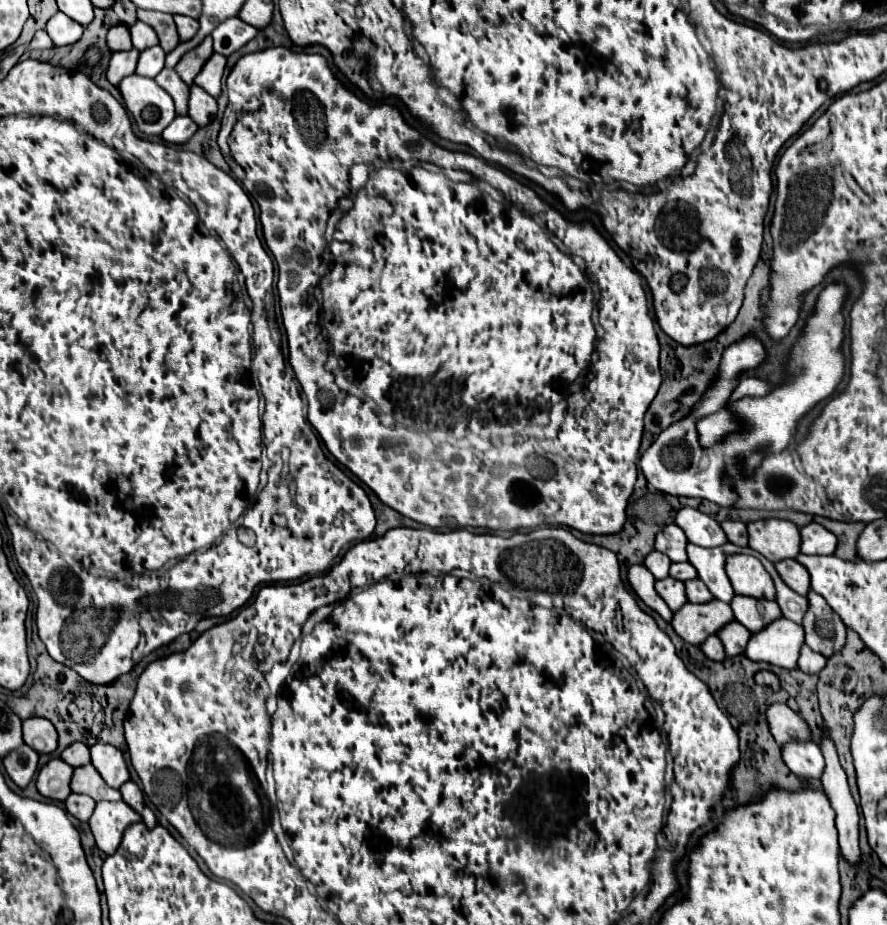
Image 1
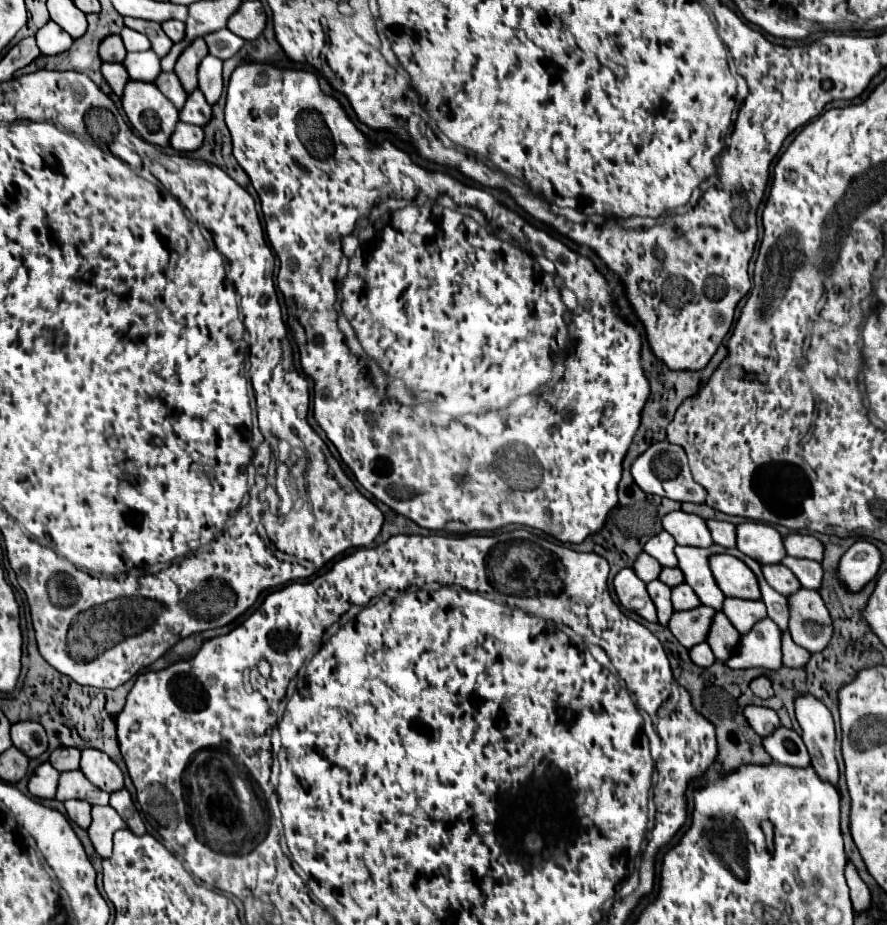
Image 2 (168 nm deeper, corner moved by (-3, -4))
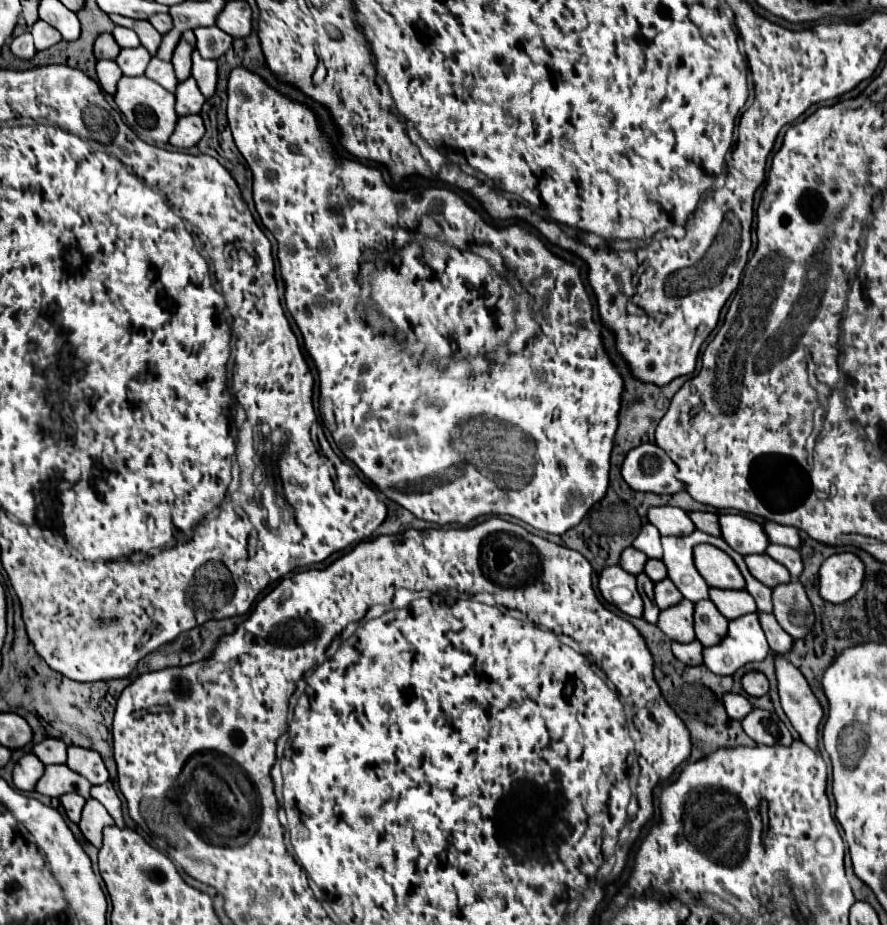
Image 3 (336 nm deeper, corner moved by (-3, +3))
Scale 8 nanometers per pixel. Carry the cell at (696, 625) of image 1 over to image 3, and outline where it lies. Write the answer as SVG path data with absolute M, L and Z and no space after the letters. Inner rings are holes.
M682 600L680 604L660 612L658 626L674 642L692 642L696 638L692 614L694 614L694 604L690 600Z

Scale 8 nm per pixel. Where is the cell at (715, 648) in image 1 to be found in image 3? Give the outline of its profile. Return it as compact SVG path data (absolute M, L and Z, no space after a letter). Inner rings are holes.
M694 640L694 642L688 642L688 644L678 644L678 642L672 644L674 656L676 656L680 662L688 664L688 666L698 666L698 664L702 664L702 648L704 648L704 646L702 646L700 640Z

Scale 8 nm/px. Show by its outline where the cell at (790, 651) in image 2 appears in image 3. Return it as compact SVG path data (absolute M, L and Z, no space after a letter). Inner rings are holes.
M760 614L760 624L766 632L772 652L780 656L788 656L794 640L788 636L788 632L782 632L782 626L778 624L778 620L774 620L774 614Z

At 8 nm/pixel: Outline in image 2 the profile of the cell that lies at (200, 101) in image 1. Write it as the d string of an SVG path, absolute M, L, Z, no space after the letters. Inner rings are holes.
M200 89L192 91L188 95L182 111L180 111L180 119L184 123L192 123L192 125L200 125L202 127L202 125L206 125L210 121L210 117L212 117L212 107L206 103L202 91Z

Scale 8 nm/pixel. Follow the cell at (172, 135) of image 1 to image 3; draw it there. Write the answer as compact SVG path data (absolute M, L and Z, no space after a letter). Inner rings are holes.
M182 116L178 118L176 130L170 136L170 144L176 148L192 148L204 136L204 122L200 116Z

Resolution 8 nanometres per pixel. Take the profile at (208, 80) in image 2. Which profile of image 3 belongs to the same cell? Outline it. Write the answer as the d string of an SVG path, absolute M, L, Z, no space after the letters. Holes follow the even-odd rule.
M194 50L192 54L192 76L198 82L200 92L204 94L204 98L212 98L216 92L216 84L218 84L218 64L216 60L210 58L202 58L198 50Z

